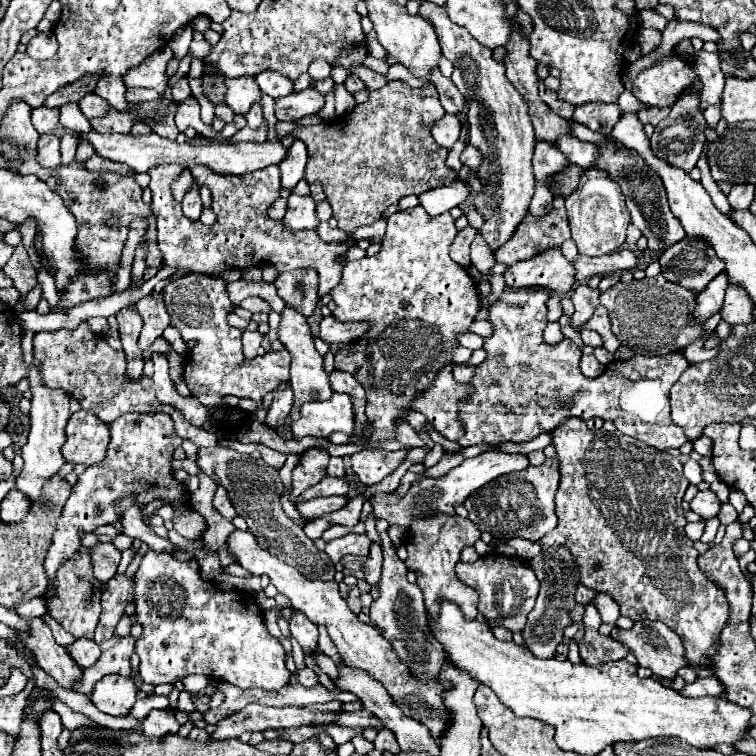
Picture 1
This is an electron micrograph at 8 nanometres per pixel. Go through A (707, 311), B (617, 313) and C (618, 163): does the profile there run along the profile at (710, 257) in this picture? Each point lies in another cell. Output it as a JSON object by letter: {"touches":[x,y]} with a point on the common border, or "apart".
{"A":{"touches":[711,280]},"B":{"touches":[679,283]},"C":{"touches":[677,241]}}

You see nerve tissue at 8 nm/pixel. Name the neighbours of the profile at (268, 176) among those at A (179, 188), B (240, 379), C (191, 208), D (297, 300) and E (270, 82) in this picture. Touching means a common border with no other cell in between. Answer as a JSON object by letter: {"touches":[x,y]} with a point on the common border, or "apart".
{"A":{"touches":[171,189]},"B":{"touches":[200,273]},"C":{"touches":[185,214]},"D":{"touches":[307,267]},"E":"apart"}

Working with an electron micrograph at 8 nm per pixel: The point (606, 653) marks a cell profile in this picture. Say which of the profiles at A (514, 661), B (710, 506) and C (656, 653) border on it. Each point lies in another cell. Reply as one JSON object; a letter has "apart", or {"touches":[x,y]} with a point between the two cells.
{"A":{"touches":[602,662]},"B":"apart","C":{"touches":[620,641]}}

